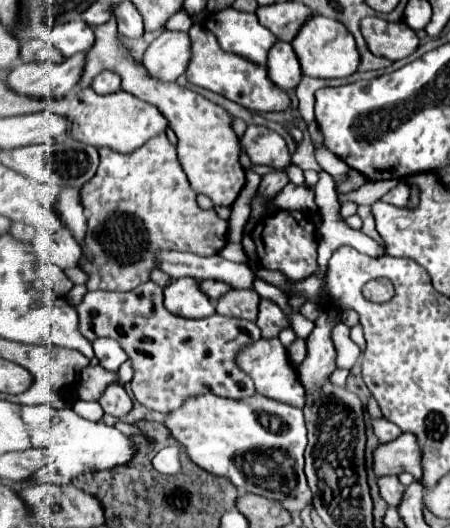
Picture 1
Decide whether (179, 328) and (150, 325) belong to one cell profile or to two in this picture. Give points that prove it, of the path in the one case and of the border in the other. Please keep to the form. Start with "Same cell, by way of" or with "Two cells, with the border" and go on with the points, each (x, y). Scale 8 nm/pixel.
Same cell, by way of (178, 327)

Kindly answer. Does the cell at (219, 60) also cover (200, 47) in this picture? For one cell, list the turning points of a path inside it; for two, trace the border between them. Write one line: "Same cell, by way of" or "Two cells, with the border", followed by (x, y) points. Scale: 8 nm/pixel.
Same cell, by way of (209, 53)

